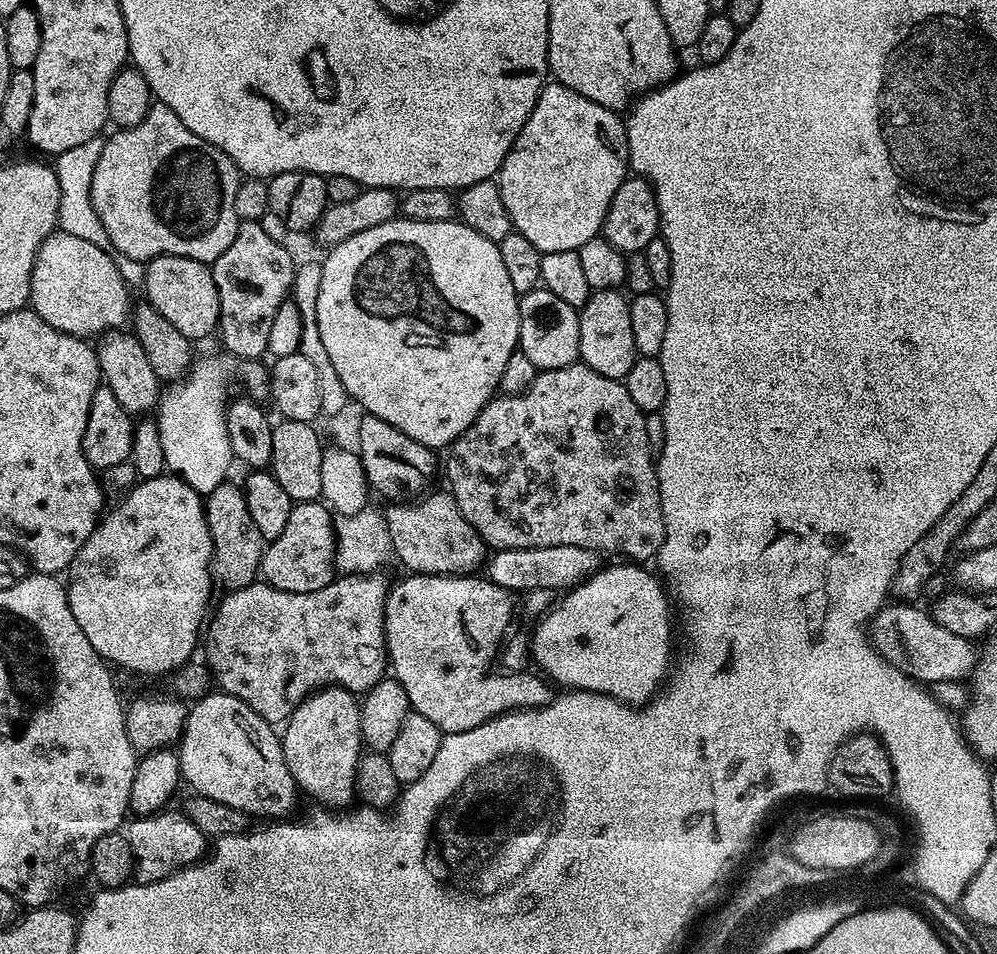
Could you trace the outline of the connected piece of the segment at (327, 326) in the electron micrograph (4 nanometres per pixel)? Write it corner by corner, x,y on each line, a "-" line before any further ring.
397,218
382,222
382,226
370,226
370,230
362,230
362,234
346,238
346,242
333,244
329,252
332,253
322,260
317,324
322,345
326,346
331,365
341,378
349,397
355,402
357,400
367,415
382,418
382,422
390,422
390,426
402,430
402,434
414,438
414,442
422,442
433,450
447,449
472,425
474,418
478,418
489,400
497,395
502,370
506,370
506,361
510,359
510,354
517,352
520,343
520,302
518,293
506,275
506,265
502,262
499,243
490,238
482,238
478,230
466,226
459,219
418,222

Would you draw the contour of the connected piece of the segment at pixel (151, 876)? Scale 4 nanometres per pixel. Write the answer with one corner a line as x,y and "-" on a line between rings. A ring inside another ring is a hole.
161,810
154,816
142,816
127,821
126,835
136,863
134,880
137,884
158,882
182,868
189,868
205,855
206,838
202,830
198,830
198,826
194,826
194,822
190,822
187,816
183,814
175,816
168,811

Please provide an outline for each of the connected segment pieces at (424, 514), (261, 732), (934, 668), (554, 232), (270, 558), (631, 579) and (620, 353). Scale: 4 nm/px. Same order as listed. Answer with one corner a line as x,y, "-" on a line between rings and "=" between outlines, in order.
429,491
423,498
412,502
396,502
392,509
384,512
387,526
390,530
390,542
395,559
400,559
412,574
426,576
463,576
477,571
476,567
483,565
486,560
486,545
483,538
466,522
462,510
458,510
458,502
453,498
451,491
=
218,690
213,692
214,694
205,693
189,707
176,752
180,758
183,781
189,783
197,795
222,802
223,805
233,806
234,809
249,816
280,820
291,815
296,796
298,797
298,789
289,767
286,766
283,741
275,727
256,711
251,710
241,699
=
888,602
870,621
870,643
900,671
917,682
931,686
943,680
961,680
971,677
978,663
978,648
975,643
951,630
946,630
932,616
931,611
915,608
912,602
=
555,82
545,83
544,89
538,94
538,102
534,102
534,110
530,110
530,118
526,118
526,126
518,134
514,146
506,154
498,173
498,183
502,202
506,202
506,214
510,214
510,222
513,229
522,234
522,238
528,239
542,254
553,252
554,250
578,250
586,242
590,242
594,237
601,235
604,227
604,219
610,210
610,202
614,202
614,194
618,194
618,186
626,179
630,172
628,162
628,133
623,119
620,120
615,111
606,106
598,106
598,102
590,102
590,98
582,98
570,86
562,86
=
296,502
286,519
282,534
267,541
259,575
263,583
290,594
322,590
337,575
336,526
334,516
323,503
=
636,562
620,563
624,564
597,568
581,584
567,589
552,607
540,616
536,624
537,628
532,628
530,632
530,660
533,665
537,664
541,668
539,671
553,685
561,684
561,689
597,692
613,696
623,704
643,706
661,691
662,685
669,679
670,669
674,664
674,659
672,660
673,601
661,577
655,571
647,572
644,569
647,567
=
620,290
611,292
593,291
586,306
579,309
580,314
580,360
590,370
606,374
606,378
623,380
634,366
638,353
634,346
634,330
630,326
629,301
624,300
625,293

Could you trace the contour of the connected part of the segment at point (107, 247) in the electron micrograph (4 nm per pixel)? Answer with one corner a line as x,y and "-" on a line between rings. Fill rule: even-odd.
103,135
90,138
87,142
81,142
79,146
73,146
72,149
59,153
55,157
54,167
58,186
60,187
60,219
58,221
59,231
66,234
74,234
74,238
83,238
86,242
98,246
98,250
103,250
105,254
112,256
114,266
122,274
122,278
132,286
143,285
144,269
146,267
143,260
131,260
126,258
116,250
114,242
106,234
106,226
102,226
102,218
98,218
98,210
94,210
92,201
92,183
94,182
94,166
98,166
98,158
102,155
102,146
105,137

